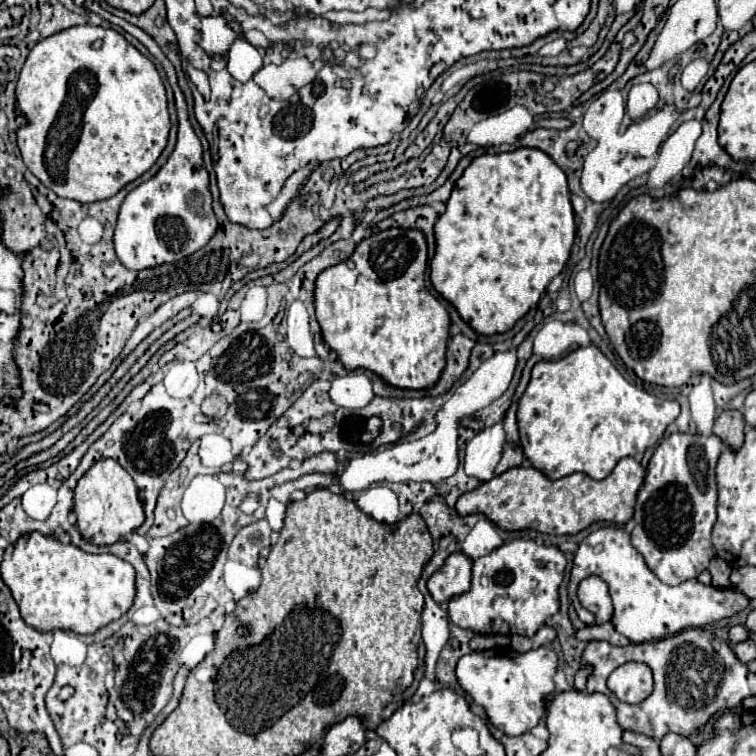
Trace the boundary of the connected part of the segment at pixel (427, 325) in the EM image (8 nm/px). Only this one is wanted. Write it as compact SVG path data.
M391 227L391 229L385 229L385 231L373 233L371 237L363 239L355 247L349 261L355 263L353 269L347 265L347 261L341 261L341 263L325 269L315 281L315 293L313 293L313 297L315 297L315 315L317 315L317 321L321 325L321 333L323 333L325 343L329 343L329 347L337 353L337 357L345 365L345 369L357 369L357 367L369 369L369 371L377 373L383 381L387 381L389 385L393 385L397 389L415 389L415 391L419 391L419 389L433 387L433 383L437 383L437 379L441 377L441 371L445 369L445 347L449 343L449 313L423 287L425 285L423 275L425 275L425 269L427 269L427 241L425 241L425 235L421 235L421 231L417 231L417 229L401 229L401 227Z

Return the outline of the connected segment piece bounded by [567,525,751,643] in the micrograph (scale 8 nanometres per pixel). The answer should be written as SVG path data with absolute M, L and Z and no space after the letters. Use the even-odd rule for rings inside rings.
M601 527L587 535L573 559L571 575L569 575L569 599L579 611L579 619L585 625L595 625L593 613L589 613L577 599L577 587L583 579L597 575L609 585L609 595L613 601L613 617L611 623L617 633L625 635L631 643L645 643L645 641L659 641L671 635L677 635L685 629L691 627L705 627L705 625L715 625L723 619L733 617L735 613L743 611L749 607L751 599L729 587L729 589L719 589L713 585L703 585L697 579L689 579L681 585L667 585L649 571L649 567L643 561L643 555L631 545L631 535L623 527Z

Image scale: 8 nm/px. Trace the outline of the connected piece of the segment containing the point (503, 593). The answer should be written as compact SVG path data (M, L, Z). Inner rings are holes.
M513 539L473 561L471 589L449 599L449 619L481 635L527 635L533 637L547 617L559 611L559 583L565 573L567 559L553 545L537 545L534 540ZM537 559L545 561L545 569L537 567Z

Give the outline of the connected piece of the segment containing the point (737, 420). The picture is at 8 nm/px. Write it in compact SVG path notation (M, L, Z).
M735 409L721 411L719 417L715 419L713 433L719 435L723 439L723 443L729 445L731 449L739 449L743 445L743 437L745 437L745 419L743 419L741 411L735 411Z

